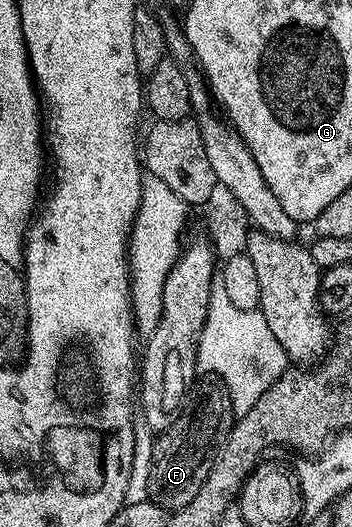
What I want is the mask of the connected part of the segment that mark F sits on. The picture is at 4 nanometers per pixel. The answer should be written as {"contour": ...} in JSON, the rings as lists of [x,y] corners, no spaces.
{"contour":[[[213,375],[195,380],[182,398],[178,418],[153,438],[148,470],[149,500],[167,511],[188,507],[196,499],[196,491],[204,487],[204,479],[208,479],[208,471],[212,471],[212,463],[235,420],[236,410],[226,384]]]}

